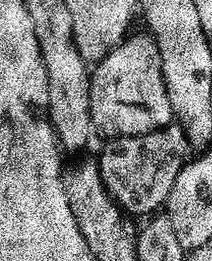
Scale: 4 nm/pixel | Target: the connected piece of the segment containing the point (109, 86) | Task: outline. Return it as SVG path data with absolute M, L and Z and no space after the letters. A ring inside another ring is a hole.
M132 36L121 42L91 75L92 114L100 114L100 122L95 129L99 131L103 128L104 118L108 118L108 131L103 135L105 139L120 138L120 130L124 130L124 138L133 138L173 125L174 115L170 96L166 92L160 53L155 42L144 38ZM116 102L120 102L120 118L116 118ZM112 118L116 118L116 122L112 122Z

